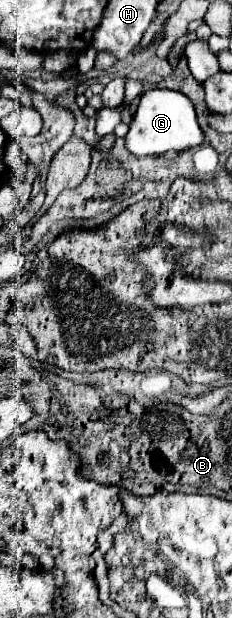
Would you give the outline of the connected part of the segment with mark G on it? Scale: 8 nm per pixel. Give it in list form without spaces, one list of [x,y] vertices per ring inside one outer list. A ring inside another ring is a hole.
[[[150,89],[140,97],[134,121],[126,135],[126,147],[134,157],[162,155],[166,151],[184,151],[202,145],[204,131],[198,125],[194,103],[180,91],[172,89]]]

